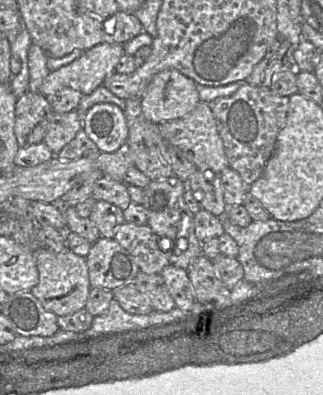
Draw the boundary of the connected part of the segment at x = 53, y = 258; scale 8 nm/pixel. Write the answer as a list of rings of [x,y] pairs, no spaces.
[[[41,247],[34,252],[34,255],[39,280],[30,291],[43,307],[57,316],[69,315],[85,308],[91,289],[86,259],[68,248],[54,253]]]

